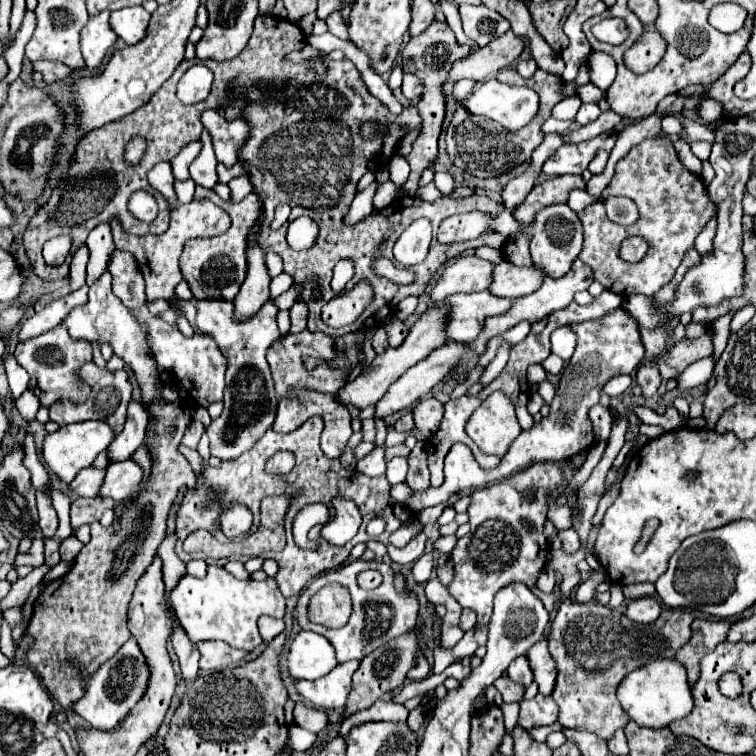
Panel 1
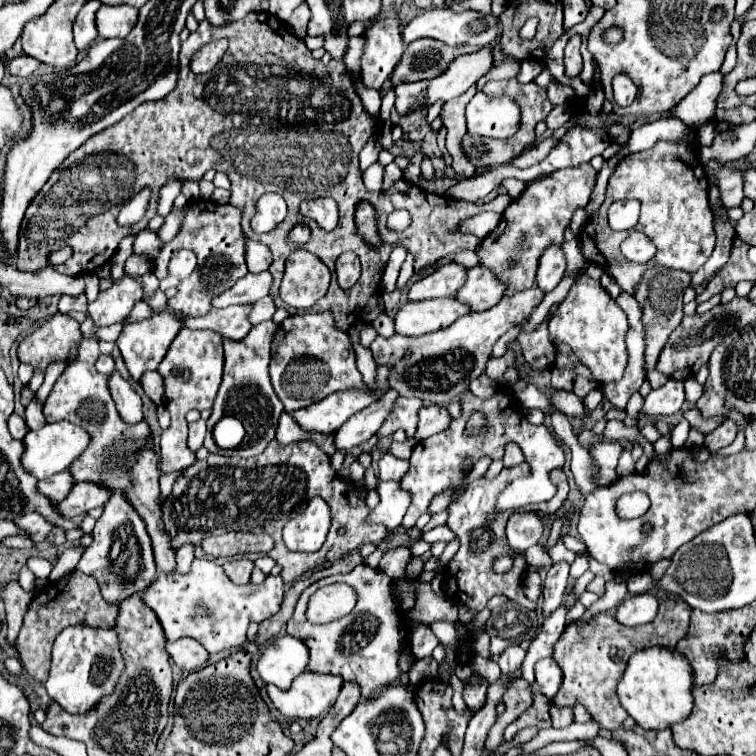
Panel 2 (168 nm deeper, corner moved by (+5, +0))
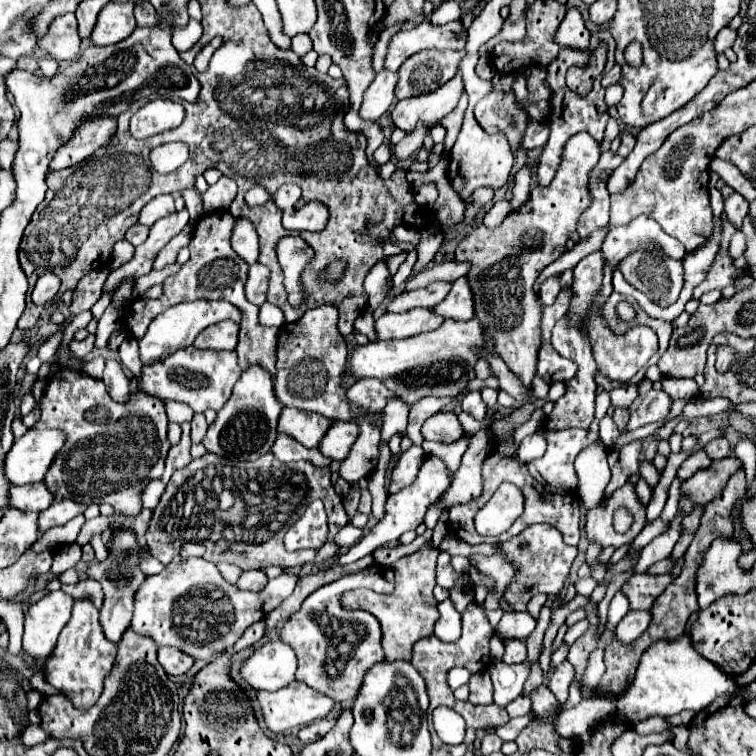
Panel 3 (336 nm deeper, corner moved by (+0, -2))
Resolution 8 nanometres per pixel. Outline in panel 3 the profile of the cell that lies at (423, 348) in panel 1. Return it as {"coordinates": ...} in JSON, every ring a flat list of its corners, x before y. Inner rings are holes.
{"coordinates":[[284,409,278,421,278,433,292,435,296,441,300,441,304,447,314,449,320,445,326,431,332,427,332,419,324,419,320,413,310,411,296,411,296,409]]}

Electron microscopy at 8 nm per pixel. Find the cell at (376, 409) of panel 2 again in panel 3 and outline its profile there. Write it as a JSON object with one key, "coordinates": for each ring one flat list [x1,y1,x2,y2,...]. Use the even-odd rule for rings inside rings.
{"coordinates":[[336,421,334,427,330,427,328,435,324,435,318,449,336,461,344,461,358,439,358,433,360,427,356,421]]}

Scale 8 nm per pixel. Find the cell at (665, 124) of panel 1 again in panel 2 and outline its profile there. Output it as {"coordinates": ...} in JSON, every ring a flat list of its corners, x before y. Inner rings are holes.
{"coordinates":[[721,167,719,171,711,171,711,169,705,169,705,171,719,179,719,197,721,197,721,203,727,209,739,207,741,199,745,197,743,195,743,179,741,179,745,171,731,171,727,167]]}

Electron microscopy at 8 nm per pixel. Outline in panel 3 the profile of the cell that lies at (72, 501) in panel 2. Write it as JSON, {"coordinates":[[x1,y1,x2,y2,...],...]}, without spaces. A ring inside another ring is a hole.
{"coordinates":[[64,499,64,501,54,501,52,507,48,507,46,511,40,513,40,531,46,531,50,527,56,527,56,525,64,525,68,523,70,519,74,519,76,515,82,515,86,511,86,505,82,503,76,503,72,499]]}

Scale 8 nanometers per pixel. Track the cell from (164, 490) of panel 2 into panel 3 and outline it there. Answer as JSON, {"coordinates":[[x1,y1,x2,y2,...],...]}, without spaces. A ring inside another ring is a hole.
{"coordinates":[[147,509,143,510,140,515,135,518,133,529,136,533,136,538,140,547,146,545,145,533,151,520,152,514,153,510]]}

